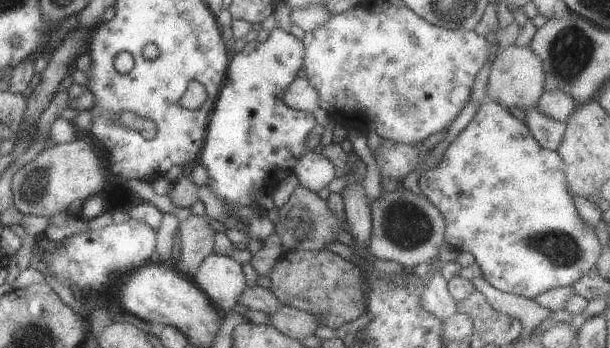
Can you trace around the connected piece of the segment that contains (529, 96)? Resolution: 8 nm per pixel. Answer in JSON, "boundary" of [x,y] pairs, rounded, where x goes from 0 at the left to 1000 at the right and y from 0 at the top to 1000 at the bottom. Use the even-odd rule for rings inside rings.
{"boundary":[[[841,126],[821,141],[805,181],[795,259],[802,290],[818,296],[828,313],[836,307],[864,313],[864,307],[877,302],[893,261],[893,207],[887,167],[870,147],[869,132]]]}

